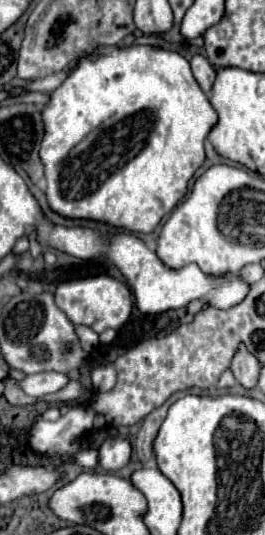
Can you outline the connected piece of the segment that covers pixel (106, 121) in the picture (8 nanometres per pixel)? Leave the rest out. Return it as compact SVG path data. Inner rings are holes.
M95 46L89 52L85 52L79 58L79 64L75 70L61 82L59 88L55 88L49 96L49 104L43 108L43 142L39 156L45 166L45 180L47 180L47 202L49 206L67 218L93 218L99 222L107 222L117 228L125 228L129 232L153 232L161 218L169 214L175 204L183 198L183 194L189 188L191 176L205 160L203 140L207 138L209 130L217 124L217 112L209 104L209 98L203 94L199 84L195 82L189 62L175 50L167 48L153 48L153 46Z

